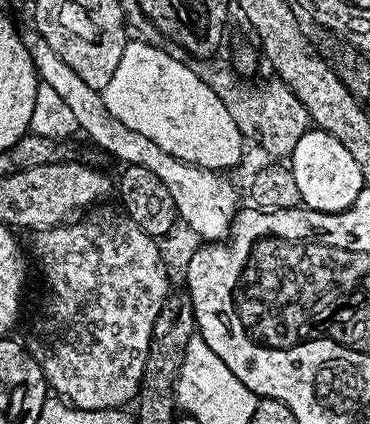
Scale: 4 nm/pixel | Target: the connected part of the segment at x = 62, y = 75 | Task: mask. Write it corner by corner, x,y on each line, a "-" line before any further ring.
35,31
23,34
24,43
28,47
28,54
36,65
37,78
43,84
54,87
54,91
70,107
70,112
76,120
76,128
81,134
85,133
98,148
112,157
117,157
124,165
141,165
146,171
154,171
162,183
166,183
166,191
170,191
170,199
174,199
176,211
181,222
185,221
198,236
204,237
205,242
220,243
229,236
233,220
238,212
236,205
236,189
227,181
227,176
221,175
215,169
199,169
197,165
188,165
174,155
162,151
158,143
150,143
146,135
138,135
138,131
130,131
126,123
114,119
110,115
110,107
106,107
104,94
94,87
86,87
66,63

